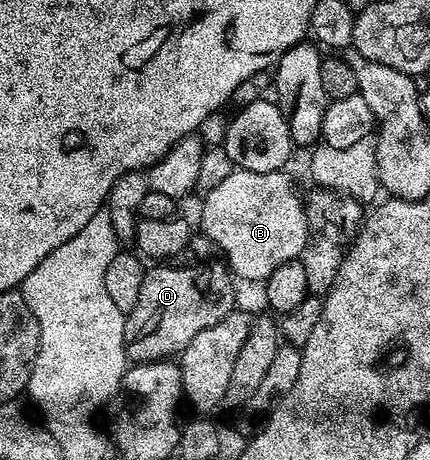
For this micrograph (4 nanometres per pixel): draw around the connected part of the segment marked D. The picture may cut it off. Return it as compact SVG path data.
M160 263L155 267L149 268L144 275L142 283L142 291L138 295L138 303L134 303L134 307L126 314L124 322L124 344L126 346L126 357L129 362L139 363L141 361L162 361L165 359L175 358L183 353L184 348L190 343L190 339L194 339L194 335L198 335L198 331L206 331L206 327L214 327L214 323L222 323L222 319L226 319L228 313L233 312L236 301L236 293L232 290L232 281L234 282L233 274L230 272L227 264L219 263L220 265L212 265L216 263L204 263L201 269L175 269L175 264Z

